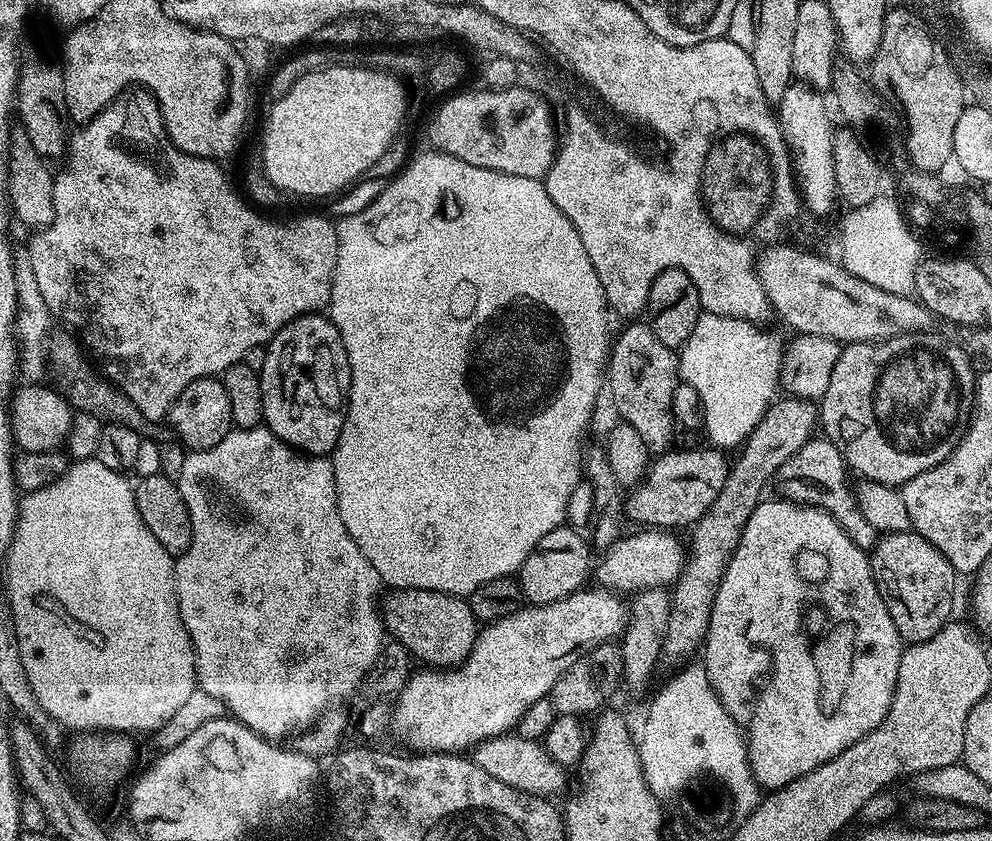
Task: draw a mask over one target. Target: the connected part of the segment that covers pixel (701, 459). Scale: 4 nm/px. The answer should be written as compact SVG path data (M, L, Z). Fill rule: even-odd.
M684 448L681 452L665 451L651 461L648 475L635 487L636 492L627 497L626 516L629 521L637 520L640 526L655 526L660 530L687 529L696 525L714 506L722 486L726 486L730 460L721 449Z

